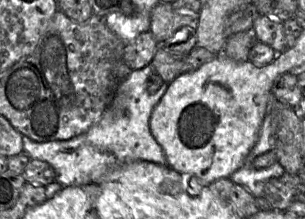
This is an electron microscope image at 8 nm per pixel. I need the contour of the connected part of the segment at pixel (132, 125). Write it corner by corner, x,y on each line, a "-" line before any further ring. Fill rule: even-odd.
151,63
132,70
117,87
117,90
99,120
85,133
69,140
36,142
22,136
23,152
30,159
48,162
56,173
56,181
63,187
100,183
111,171
125,163
148,161
158,165
167,165
162,148
152,136
149,121
154,107
158,104
168,83
153,94
146,88
146,80
156,73

